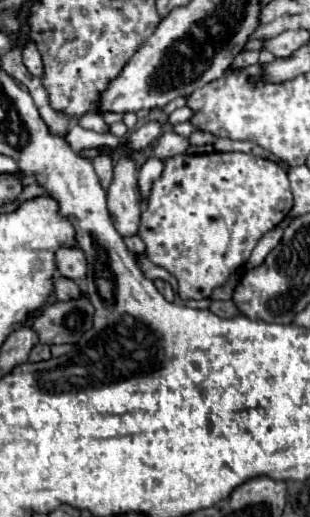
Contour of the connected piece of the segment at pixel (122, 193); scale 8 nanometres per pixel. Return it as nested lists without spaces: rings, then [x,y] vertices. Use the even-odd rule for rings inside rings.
[[[129,155],[119,157],[113,169],[113,181],[107,189],[107,207],[115,229],[123,237],[137,233],[137,223],[143,207],[137,173],[139,167]]]

